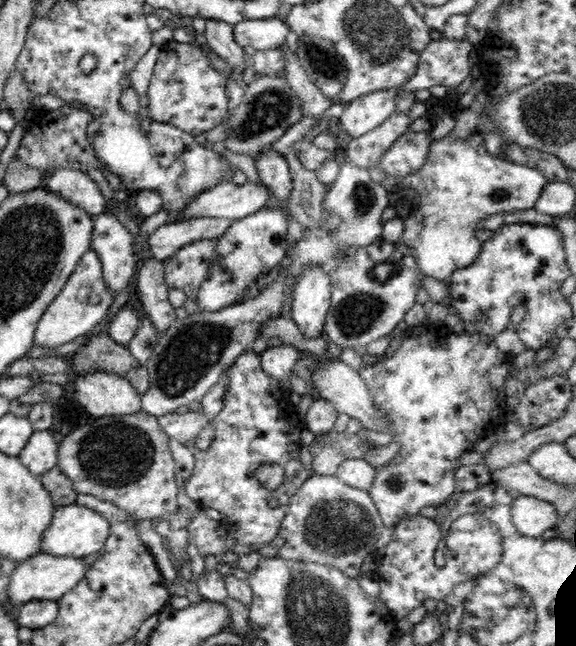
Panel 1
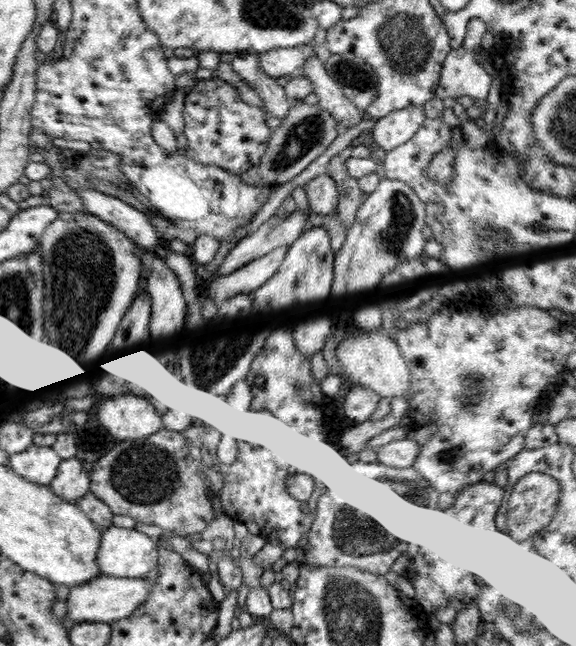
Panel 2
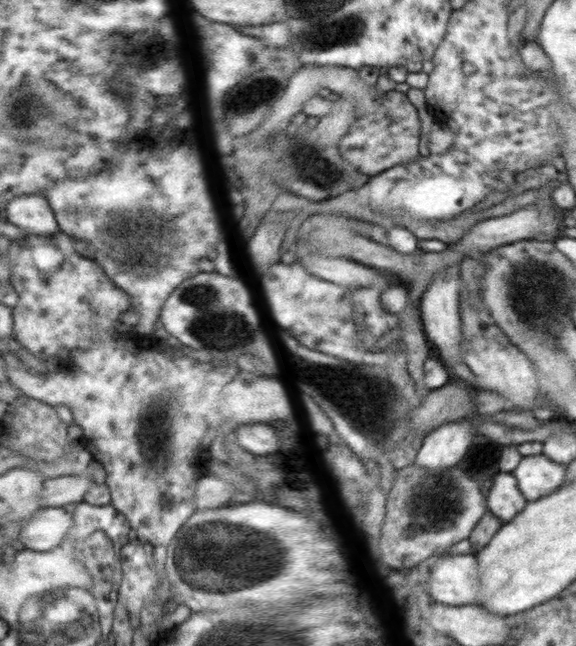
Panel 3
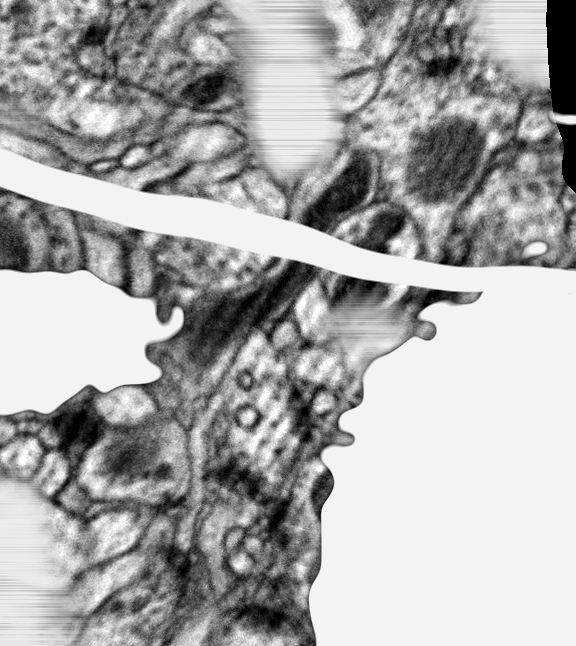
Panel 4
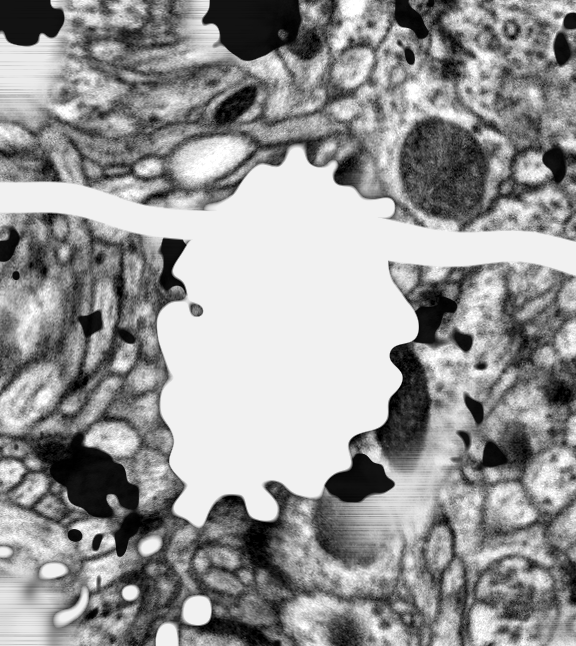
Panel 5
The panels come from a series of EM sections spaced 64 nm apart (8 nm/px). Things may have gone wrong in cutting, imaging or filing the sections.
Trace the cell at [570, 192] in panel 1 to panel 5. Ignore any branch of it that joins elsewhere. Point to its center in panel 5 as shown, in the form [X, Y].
[530, 169]

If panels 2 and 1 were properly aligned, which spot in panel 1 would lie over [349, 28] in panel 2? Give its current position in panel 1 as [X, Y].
[318, 11]

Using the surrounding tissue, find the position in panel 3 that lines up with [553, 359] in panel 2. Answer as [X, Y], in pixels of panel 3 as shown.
[84, 409]

